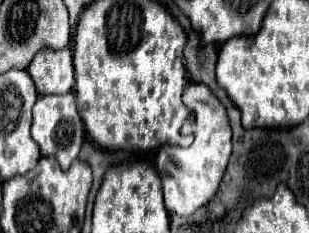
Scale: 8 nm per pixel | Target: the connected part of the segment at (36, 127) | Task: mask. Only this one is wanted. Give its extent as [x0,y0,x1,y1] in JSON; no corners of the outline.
[32,94,84,168]

